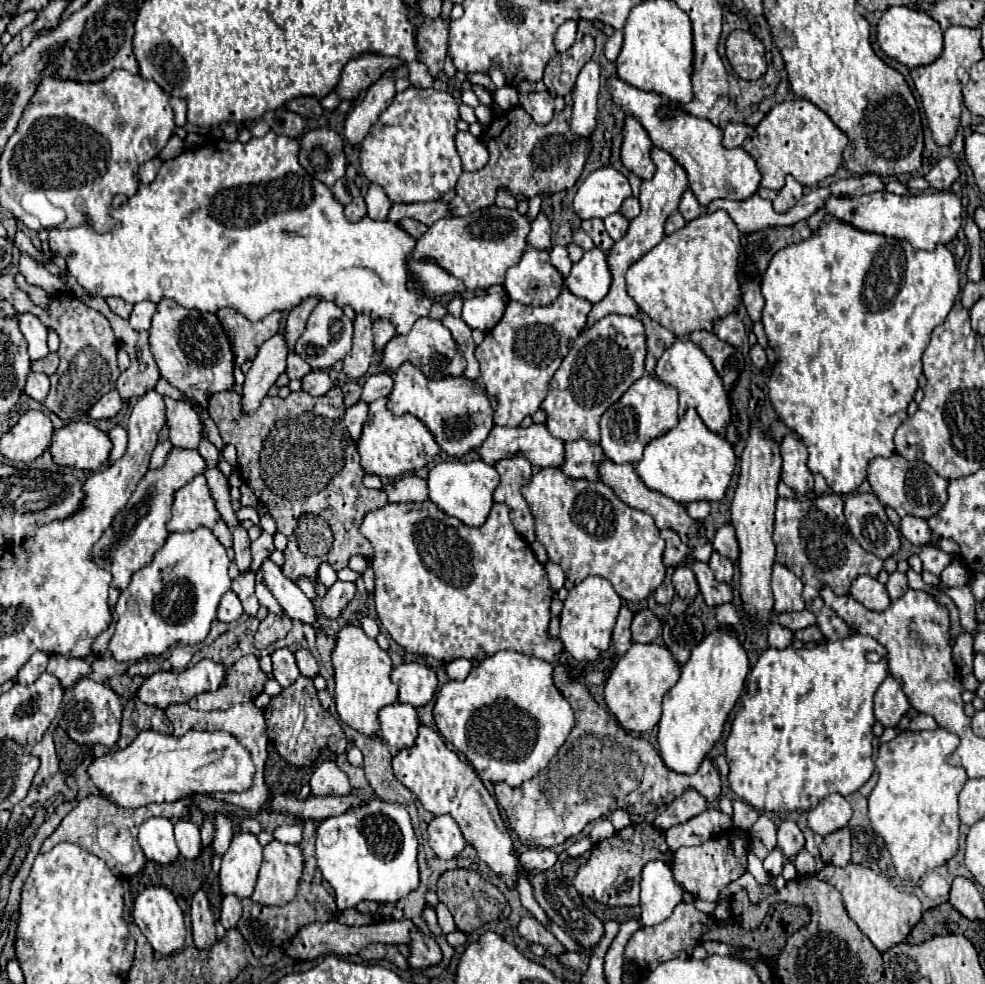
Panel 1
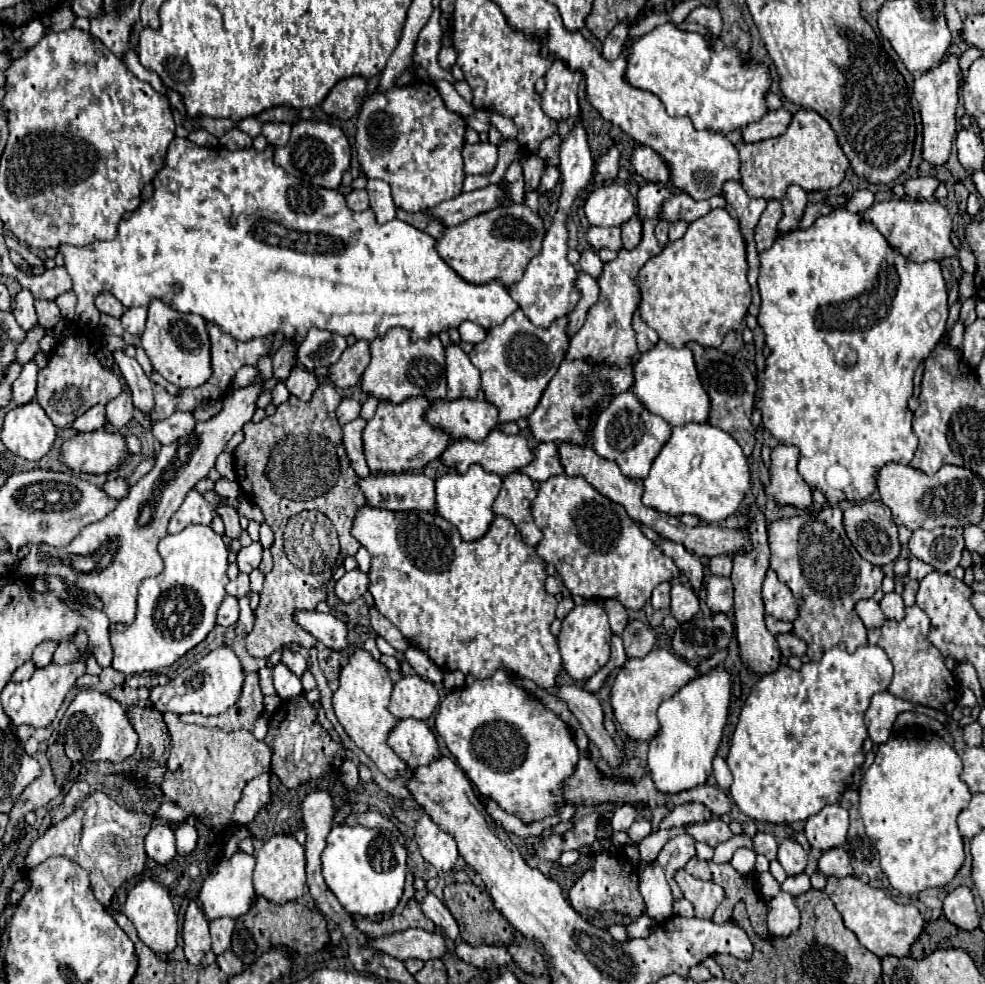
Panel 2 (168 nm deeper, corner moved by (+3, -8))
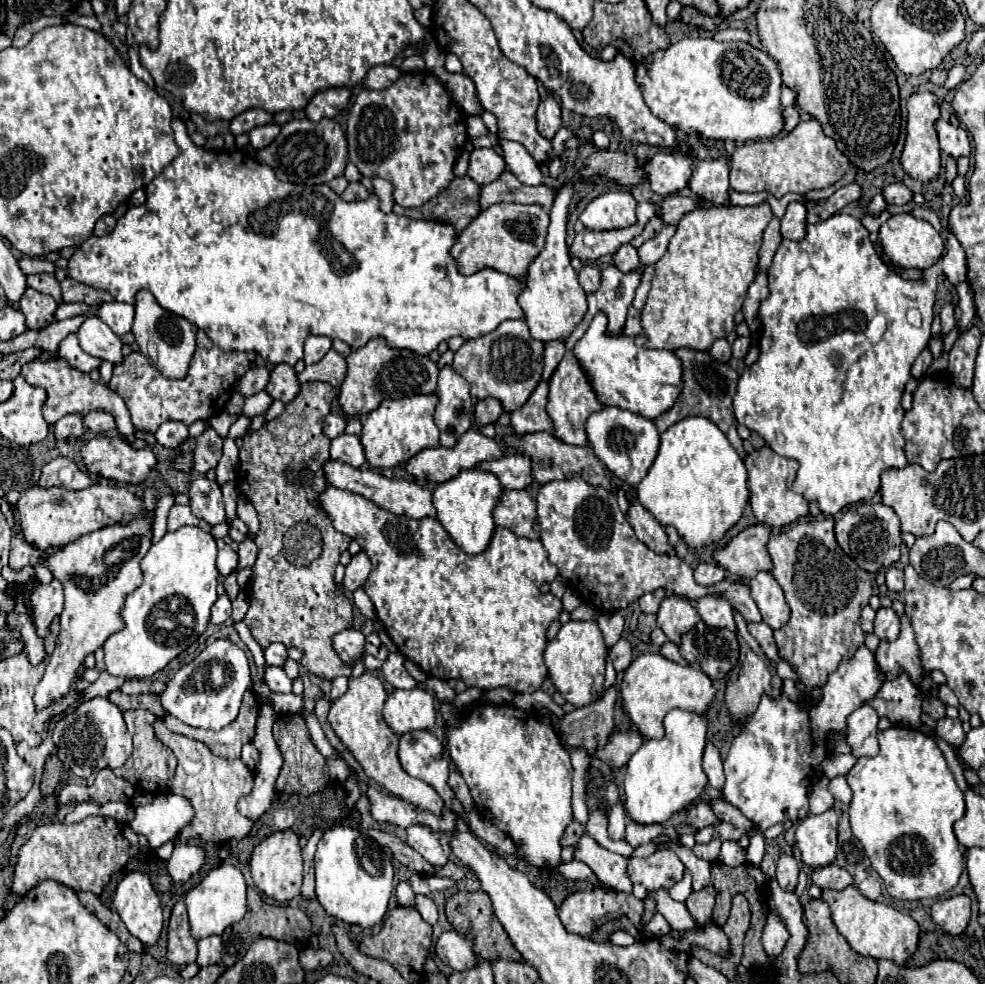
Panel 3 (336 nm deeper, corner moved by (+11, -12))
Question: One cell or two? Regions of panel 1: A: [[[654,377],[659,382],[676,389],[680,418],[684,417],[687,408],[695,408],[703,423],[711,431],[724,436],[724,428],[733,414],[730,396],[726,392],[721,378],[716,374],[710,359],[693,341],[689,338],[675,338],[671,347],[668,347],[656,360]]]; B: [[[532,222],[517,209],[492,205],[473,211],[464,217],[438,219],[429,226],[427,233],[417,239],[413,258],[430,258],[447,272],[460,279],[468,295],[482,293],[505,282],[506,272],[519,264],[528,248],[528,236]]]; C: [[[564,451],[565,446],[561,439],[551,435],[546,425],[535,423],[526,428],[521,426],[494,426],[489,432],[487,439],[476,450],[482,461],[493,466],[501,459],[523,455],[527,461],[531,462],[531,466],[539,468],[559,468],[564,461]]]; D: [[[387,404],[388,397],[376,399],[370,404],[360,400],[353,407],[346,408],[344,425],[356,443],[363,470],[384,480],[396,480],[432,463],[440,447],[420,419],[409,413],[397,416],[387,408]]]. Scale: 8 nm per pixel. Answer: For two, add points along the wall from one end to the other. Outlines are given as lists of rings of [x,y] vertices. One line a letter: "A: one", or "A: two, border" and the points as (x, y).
A: one
B: one
C: one
D: two, border (368, 404), (368, 417), (362, 424), (357, 443)

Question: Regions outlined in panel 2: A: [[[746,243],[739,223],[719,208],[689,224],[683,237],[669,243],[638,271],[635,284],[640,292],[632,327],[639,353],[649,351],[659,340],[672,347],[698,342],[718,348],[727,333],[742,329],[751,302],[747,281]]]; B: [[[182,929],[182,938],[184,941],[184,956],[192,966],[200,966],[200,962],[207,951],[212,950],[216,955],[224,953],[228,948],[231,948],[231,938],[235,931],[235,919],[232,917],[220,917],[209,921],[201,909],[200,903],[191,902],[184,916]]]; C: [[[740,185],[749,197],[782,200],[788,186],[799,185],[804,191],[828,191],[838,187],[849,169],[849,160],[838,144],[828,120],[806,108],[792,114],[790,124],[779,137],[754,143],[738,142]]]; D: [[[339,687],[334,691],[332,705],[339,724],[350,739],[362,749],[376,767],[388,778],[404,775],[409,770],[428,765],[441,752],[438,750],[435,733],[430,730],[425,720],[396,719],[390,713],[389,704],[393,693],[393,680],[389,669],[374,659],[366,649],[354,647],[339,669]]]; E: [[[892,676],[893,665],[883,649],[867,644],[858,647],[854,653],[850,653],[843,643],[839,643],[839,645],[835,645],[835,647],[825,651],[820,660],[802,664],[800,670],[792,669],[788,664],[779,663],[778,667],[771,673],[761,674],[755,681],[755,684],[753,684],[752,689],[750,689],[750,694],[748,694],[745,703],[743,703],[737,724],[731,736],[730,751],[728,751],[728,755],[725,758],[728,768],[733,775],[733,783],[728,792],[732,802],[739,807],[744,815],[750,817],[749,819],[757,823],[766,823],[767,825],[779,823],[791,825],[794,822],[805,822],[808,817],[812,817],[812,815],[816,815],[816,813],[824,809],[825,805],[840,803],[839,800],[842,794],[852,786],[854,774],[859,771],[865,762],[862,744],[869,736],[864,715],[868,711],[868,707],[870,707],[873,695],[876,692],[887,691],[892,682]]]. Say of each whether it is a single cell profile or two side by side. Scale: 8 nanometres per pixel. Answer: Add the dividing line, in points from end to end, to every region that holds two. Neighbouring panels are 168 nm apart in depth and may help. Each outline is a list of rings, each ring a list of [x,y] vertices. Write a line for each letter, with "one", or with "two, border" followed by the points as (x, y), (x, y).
A: two, border (637, 310), (640, 317), (660, 339)
B: two, border (209, 921), (208, 932), (211, 949)
C: one
D: two, border (398, 719), (387, 733), (386, 743), (408, 770)
E: one

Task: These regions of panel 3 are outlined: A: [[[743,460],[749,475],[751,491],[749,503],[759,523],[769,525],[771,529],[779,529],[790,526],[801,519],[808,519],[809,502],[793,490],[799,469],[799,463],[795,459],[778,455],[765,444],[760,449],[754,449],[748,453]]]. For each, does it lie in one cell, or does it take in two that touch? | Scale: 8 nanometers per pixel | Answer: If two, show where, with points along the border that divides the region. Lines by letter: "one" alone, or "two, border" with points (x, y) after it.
A: one

